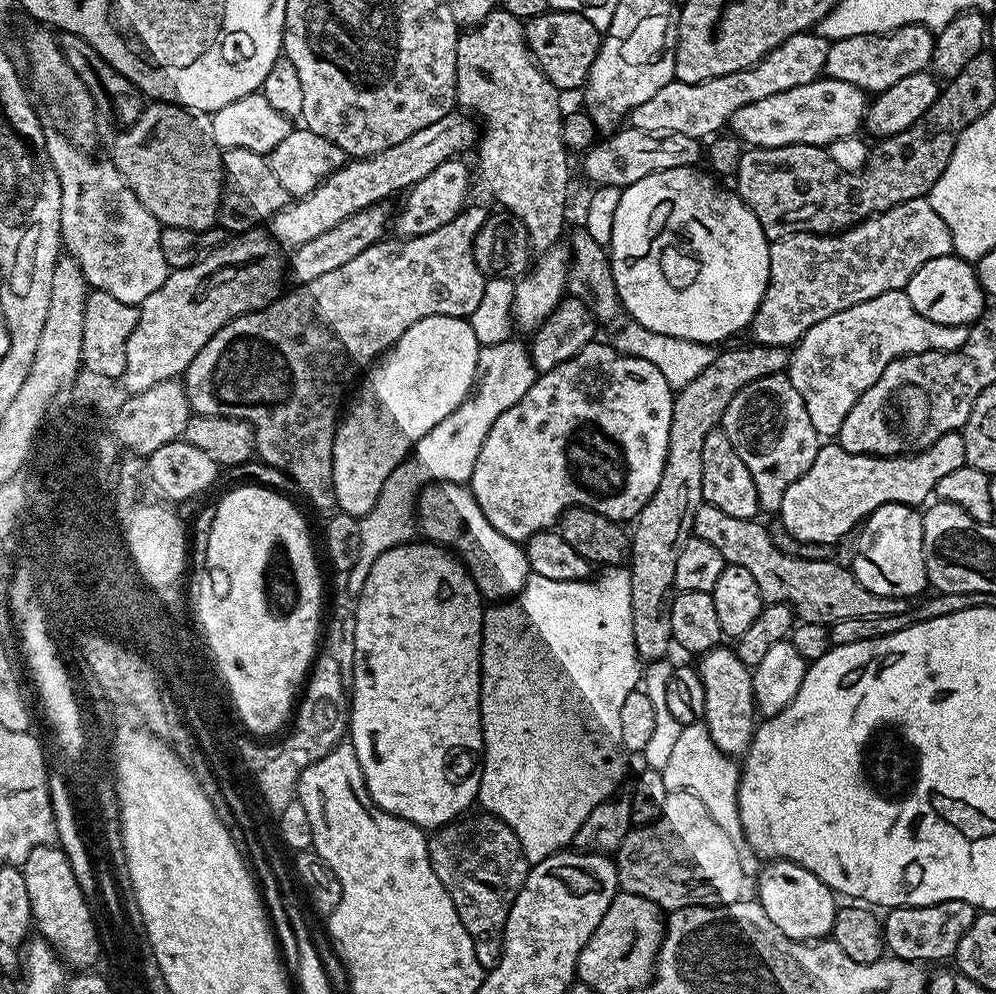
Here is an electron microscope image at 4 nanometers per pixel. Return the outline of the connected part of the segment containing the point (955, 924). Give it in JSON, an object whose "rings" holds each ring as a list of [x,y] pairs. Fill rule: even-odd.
{"rings":[[[947,900],[930,906],[893,908],[882,920],[885,949],[897,960],[951,961],[958,950],[958,942],[962,942],[962,934],[970,930],[977,915],[978,910],[972,904],[961,900]]]}

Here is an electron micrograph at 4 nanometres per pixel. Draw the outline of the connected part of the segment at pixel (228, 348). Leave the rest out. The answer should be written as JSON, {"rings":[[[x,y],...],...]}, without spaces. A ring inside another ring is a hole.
{"rings":[[[465,207],[446,226],[438,226],[438,230],[425,236],[385,238],[370,246],[370,250],[362,250],[358,258],[338,266],[338,270],[329,270],[314,278],[314,282],[293,287],[293,292],[285,291],[265,308],[248,312],[222,326],[222,330],[198,350],[182,377],[189,409],[198,416],[245,420],[256,435],[257,457],[285,472],[318,511],[323,514],[337,511],[332,451],[342,416],[340,403],[348,383],[355,381],[373,361],[396,344],[414,322],[431,316],[468,318],[482,299],[486,278],[482,270],[478,270],[478,262],[474,262],[472,243],[478,230],[488,221],[490,212],[472,207]]]}

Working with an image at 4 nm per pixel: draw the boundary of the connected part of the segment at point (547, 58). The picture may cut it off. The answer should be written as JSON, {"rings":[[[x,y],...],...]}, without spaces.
{"rings":[[[549,10],[524,24],[524,40],[533,60],[548,75],[552,85],[561,90],[580,90],[587,85],[590,66],[594,66],[601,39],[602,33],[577,12]]]}

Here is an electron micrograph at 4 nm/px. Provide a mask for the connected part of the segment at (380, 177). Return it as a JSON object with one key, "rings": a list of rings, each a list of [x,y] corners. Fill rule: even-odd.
{"rings":[[[453,110],[446,118],[438,118],[438,122],[430,122],[430,126],[418,130],[418,134],[410,134],[410,138],[398,142],[398,146],[390,146],[373,156],[349,159],[310,194],[293,199],[281,212],[273,214],[270,235],[280,246],[310,242],[310,238],[318,238],[318,234],[338,226],[342,218],[350,218],[350,214],[358,214],[358,210],[366,210],[366,206],[391,201],[395,192],[407,193],[409,188],[422,182],[430,170],[442,166],[442,162],[457,159],[464,154],[460,152],[475,149],[477,144],[477,121],[463,111]]]}

